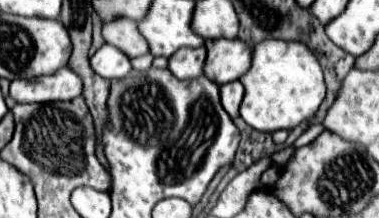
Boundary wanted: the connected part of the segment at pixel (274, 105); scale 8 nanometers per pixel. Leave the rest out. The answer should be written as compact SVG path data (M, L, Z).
M267 39L253 47L253 65L239 79L245 87L241 117L257 131L295 129L301 121L311 119L325 99L325 81L317 57L297 41Z

